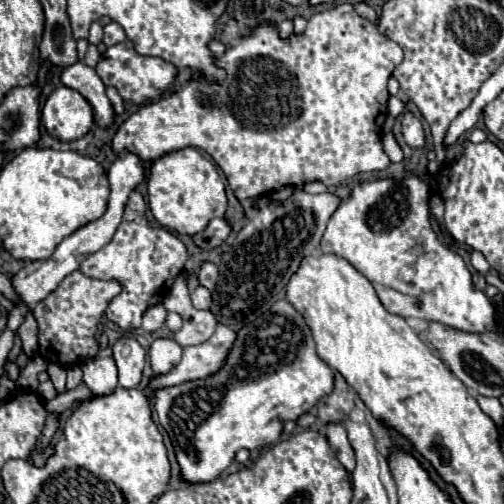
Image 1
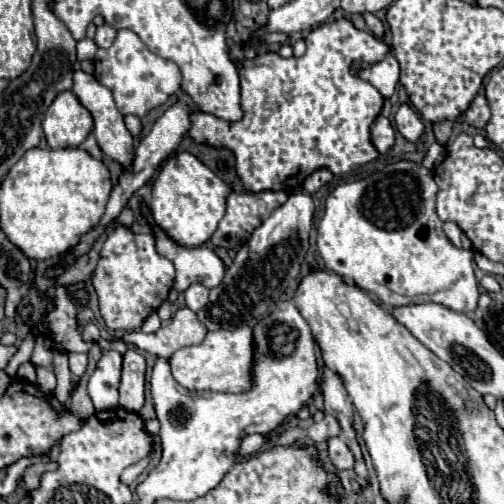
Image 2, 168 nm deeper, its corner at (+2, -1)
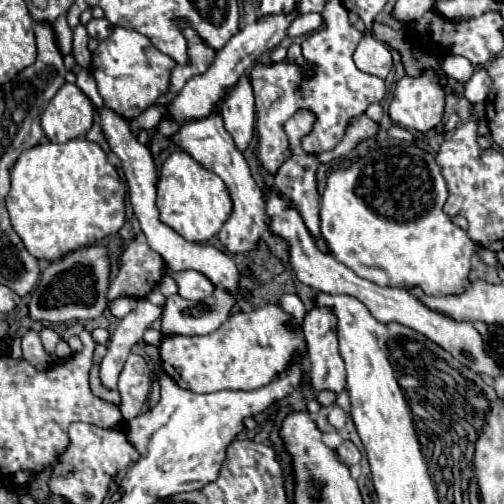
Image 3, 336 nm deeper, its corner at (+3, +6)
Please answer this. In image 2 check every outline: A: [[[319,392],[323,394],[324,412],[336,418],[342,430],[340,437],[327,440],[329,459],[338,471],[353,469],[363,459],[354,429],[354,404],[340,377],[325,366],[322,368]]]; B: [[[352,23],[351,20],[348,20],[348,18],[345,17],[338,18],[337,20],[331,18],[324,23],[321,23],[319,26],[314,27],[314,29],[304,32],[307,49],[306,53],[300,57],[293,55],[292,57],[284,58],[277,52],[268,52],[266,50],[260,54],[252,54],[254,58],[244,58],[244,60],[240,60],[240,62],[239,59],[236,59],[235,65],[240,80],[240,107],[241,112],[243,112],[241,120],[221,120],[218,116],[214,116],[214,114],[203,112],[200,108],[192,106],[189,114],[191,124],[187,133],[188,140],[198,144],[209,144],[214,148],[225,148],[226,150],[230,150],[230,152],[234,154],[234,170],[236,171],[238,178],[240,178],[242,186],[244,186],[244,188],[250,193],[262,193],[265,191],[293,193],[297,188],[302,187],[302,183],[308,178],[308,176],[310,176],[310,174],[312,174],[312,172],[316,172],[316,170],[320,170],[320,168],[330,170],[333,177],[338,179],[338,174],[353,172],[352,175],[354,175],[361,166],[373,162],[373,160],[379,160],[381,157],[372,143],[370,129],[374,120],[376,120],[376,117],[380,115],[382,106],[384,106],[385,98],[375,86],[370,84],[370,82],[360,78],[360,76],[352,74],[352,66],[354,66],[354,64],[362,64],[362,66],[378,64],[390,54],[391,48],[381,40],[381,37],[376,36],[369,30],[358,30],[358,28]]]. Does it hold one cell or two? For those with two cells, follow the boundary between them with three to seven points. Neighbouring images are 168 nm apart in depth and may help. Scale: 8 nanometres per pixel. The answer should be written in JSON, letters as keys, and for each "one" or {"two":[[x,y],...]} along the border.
{"A":{"two":[[342,436],[350,450],[357,464]]},"B":"one"}

